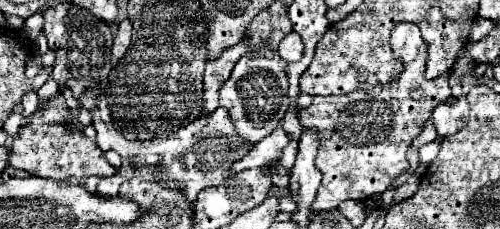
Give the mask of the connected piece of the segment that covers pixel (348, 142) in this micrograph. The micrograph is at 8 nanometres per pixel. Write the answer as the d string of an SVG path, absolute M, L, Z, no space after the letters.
M402 22L392 30L394 55L404 67L398 80L344 96L314 96L310 108L300 112L300 124L314 126L318 138L322 138L322 150L318 152L322 184L312 204L316 212L334 210L344 200L366 200L390 188L392 180L408 170L406 150L422 132L434 106L450 98L449 72L434 80L424 77L428 46L418 29L415 24Z

